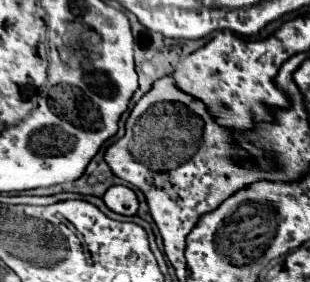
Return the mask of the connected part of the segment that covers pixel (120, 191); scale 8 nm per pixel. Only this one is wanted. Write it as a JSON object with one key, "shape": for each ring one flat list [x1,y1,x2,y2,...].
{"shape":[[112,185,106,193,104,193,104,203,108,205,108,209,122,213,122,215,136,215,138,211,138,199,136,193,126,187,126,185]]}

